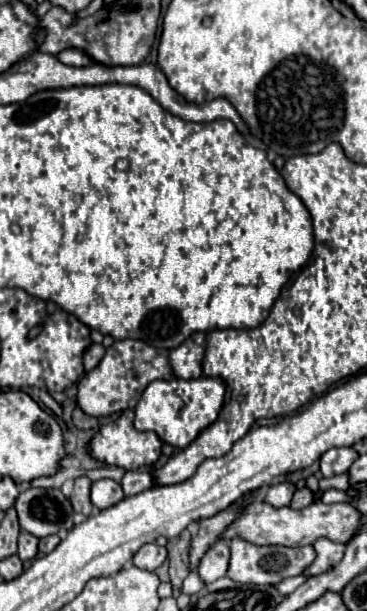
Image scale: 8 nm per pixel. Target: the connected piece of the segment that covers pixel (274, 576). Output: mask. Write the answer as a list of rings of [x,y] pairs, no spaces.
[[[243,538],[231,540],[231,564],[227,576],[241,584],[277,584],[287,576],[299,576],[315,560],[313,546],[287,548],[287,546],[257,546]]]

